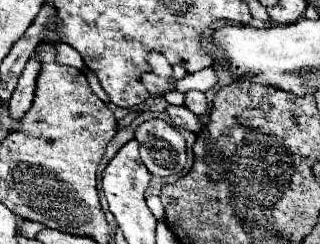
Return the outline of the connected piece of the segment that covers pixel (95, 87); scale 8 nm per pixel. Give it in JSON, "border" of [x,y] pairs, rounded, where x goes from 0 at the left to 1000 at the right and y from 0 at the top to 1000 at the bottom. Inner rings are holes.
{"border":[[[266,287],[266,311],[272,311],[272,328],[278,328],[278,352],[284,352],[284,369],[322,410],[322,418],[334,418],[341,410],[341,393],[328,385],[328,369],[316,361],[316,344],[309,344],[309,328],[303,328],[303,311],[284,295],[284,287]]]}

